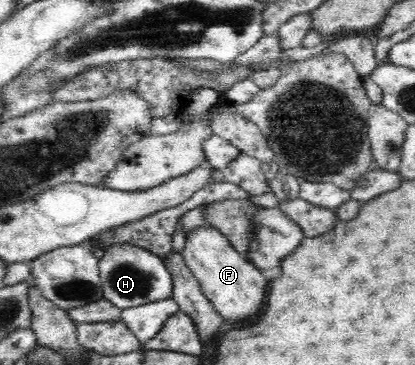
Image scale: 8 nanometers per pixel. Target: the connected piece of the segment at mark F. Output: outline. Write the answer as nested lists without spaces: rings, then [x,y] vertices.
[[[206,221],[188,232],[185,238],[185,246],[181,252],[184,260],[198,279],[203,293],[224,319],[244,322],[258,316],[266,296],[264,284],[268,284],[268,280],[262,276],[257,266],[251,264],[249,257],[240,254],[215,226]]]

